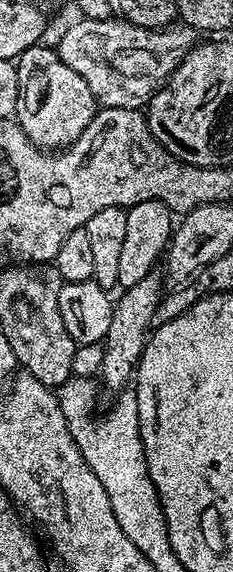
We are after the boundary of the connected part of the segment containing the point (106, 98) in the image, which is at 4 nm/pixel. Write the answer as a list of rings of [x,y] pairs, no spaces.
[[[76,19],[54,48],[66,67],[86,79],[86,87],[101,106],[143,110],[197,41],[196,30],[183,23],[166,29],[143,29],[123,19]]]

